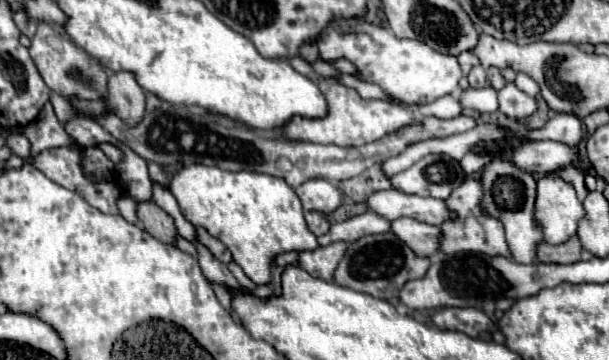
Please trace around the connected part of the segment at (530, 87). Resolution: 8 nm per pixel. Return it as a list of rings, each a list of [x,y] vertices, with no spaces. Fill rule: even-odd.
[[[522,72],[516,76],[516,80],[514,80],[514,82],[516,82],[516,86],[518,86],[522,92],[526,92],[528,96],[534,96],[534,98],[536,98],[536,96],[540,94],[538,84],[536,84],[530,76],[526,76],[526,74],[522,74]]]

